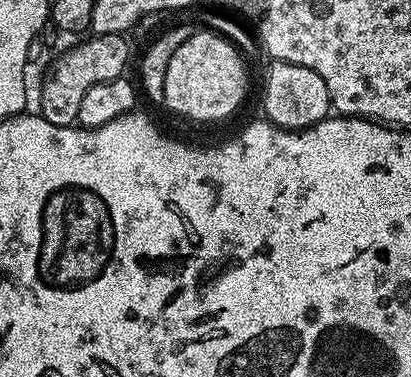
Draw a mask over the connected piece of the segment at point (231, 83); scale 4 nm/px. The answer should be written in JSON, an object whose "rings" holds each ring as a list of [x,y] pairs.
{"rings":[[[192,30],[191,36],[181,41],[177,53],[165,69],[165,93],[162,106],[175,115],[196,119],[199,123],[215,123],[227,119],[243,103],[247,95],[247,67],[239,51],[223,35],[211,31]]]}

